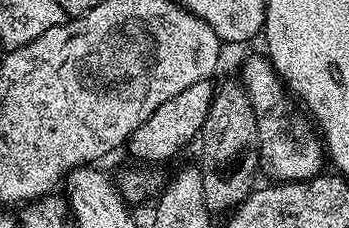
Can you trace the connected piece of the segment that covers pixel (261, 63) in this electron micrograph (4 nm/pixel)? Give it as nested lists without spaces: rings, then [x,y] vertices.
[[[265,55],[250,56],[246,60],[246,65],[242,68],[240,83],[245,86],[248,98],[252,102],[252,110],[256,114],[256,126],[258,127],[258,155],[260,157],[260,168],[263,173],[274,176],[278,182],[301,182],[310,180],[313,176],[319,175],[323,171],[324,145],[321,135],[309,115],[301,107],[290,108],[291,93],[285,84],[276,74],[276,70],[270,64]]]

